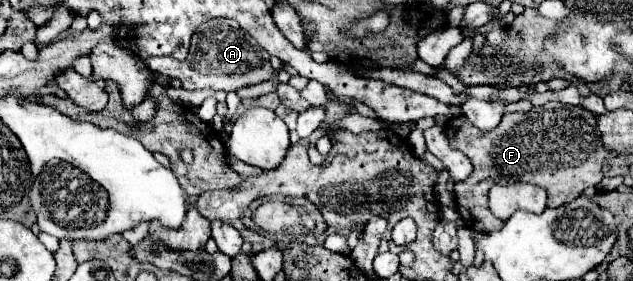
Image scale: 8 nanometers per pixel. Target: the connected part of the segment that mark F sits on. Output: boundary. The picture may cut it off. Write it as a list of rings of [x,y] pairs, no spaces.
[[[550,101],[546,105],[532,107],[528,113],[506,113],[502,117],[500,125],[492,131],[480,131],[464,115],[450,119],[444,129],[450,139],[450,145],[454,149],[460,149],[462,153],[466,153],[474,165],[472,177],[468,177],[468,181],[464,181],[464,183],[456,183],[454,193],[456,193],[458,213],[462,215],[466,225],[470,229],[482,231],[482,233],[496,231],[502,225],[502,221],[492,217],[492,213],[488,209],[488,191],[492,185],[496,185],[496,183],[504,185],[510,181],[538,185],[538,187],[546,189],[546,193],[548,193],[548,207],[556,209],[560,205],[570,203],[572,199],[576,199],[586,187],[598,185],[602,179],[602,165],[608,163],[612,167],[612,163],[614,163],[614,157],[610,157],[610,153],[602,147],[598,127],[596,127],[596,117],[592,117],[588,111],[574,107],[574,105],[564,107],[564,103],[558,103],[558,101]]]

